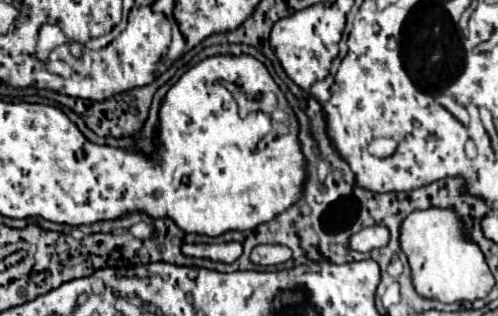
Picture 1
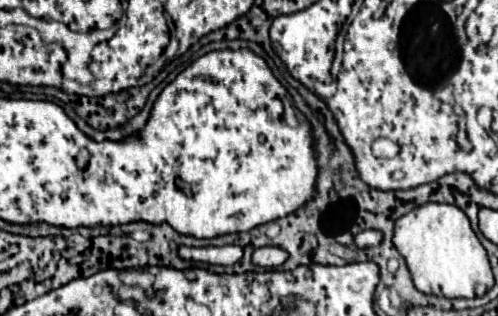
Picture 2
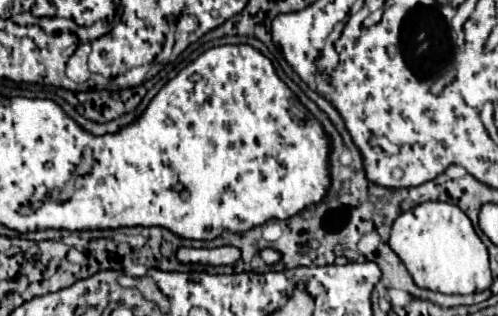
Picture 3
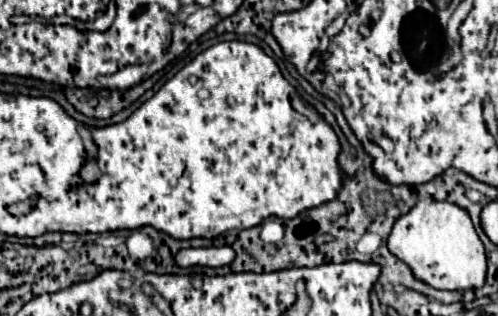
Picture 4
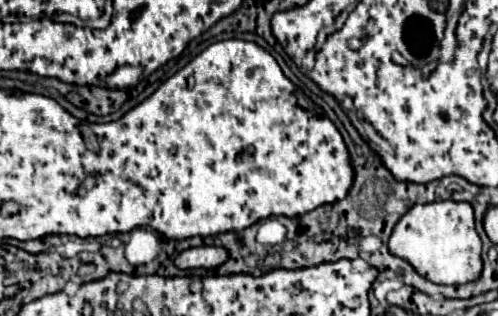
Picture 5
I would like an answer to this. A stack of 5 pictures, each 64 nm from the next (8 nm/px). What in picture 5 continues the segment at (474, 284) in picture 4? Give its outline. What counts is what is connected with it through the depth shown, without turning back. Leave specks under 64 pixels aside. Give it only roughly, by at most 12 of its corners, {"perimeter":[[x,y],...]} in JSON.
{"perimeter":[[468,202],[416,204],[388,248],[436,284],[476,280]]}

